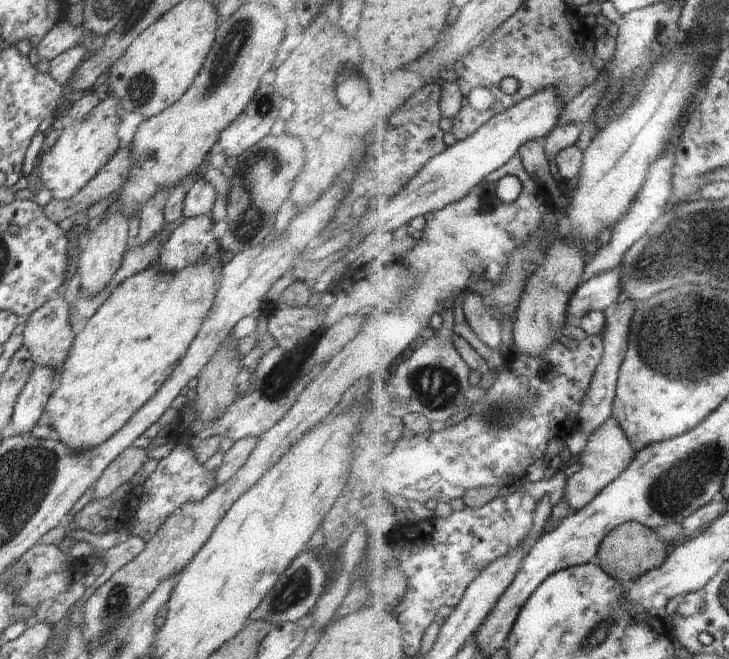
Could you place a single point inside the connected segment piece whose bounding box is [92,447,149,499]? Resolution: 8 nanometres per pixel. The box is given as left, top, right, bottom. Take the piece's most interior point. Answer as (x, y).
(122, 469)

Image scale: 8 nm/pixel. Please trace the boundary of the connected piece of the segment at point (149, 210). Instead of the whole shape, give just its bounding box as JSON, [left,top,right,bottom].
[129,188,171,247]

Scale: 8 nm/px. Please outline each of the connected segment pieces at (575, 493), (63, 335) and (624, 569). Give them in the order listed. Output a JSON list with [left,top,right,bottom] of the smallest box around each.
[[564,417,636,512],[22,296,75,375],[598,522,668,583]]

